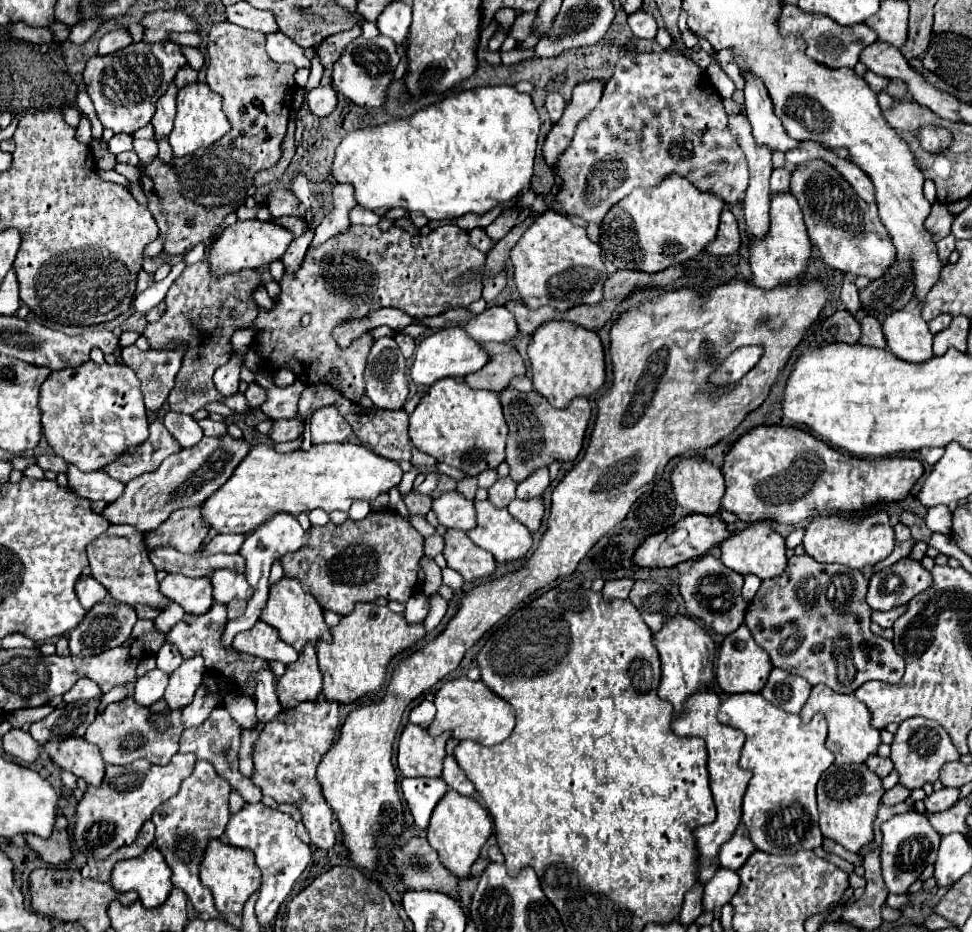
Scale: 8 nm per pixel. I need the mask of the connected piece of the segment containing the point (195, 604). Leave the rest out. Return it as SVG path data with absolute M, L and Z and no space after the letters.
M167 574L167 578L161 580L159 590L189 614L205 614L213 604L211 582L207 578Z

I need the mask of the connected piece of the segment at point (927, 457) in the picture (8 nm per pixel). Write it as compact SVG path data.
M925 448L925 450L919 450L919 458L927 464L935 464L939 458L943 456L943 448Z

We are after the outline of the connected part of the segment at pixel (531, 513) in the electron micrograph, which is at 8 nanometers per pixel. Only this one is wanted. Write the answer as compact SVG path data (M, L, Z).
M515 498L507 506L507 510L513 518L517 518L521 524L525 524L531 532L535 532L541 526L541 518L543 518L543 500L541 498L531 498L531 500Z

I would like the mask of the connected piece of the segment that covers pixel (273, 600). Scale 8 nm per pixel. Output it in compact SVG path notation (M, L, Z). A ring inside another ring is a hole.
M281 578L279 582L271 584L269 588L269 598L265 604L265 610L261 612L261 620L277 628L279 636L293 646L297 652L303 650L305 642L315 642L317 638L329 640L329 628L323 620L323 608L317 604L317 600L301 590L301 584L295 578Z

